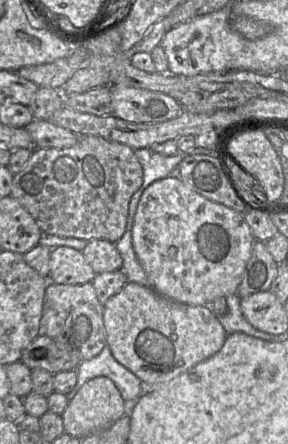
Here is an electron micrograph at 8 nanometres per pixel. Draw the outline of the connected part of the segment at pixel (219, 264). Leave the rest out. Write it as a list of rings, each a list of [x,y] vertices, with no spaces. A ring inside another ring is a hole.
[[[169,176],[144,190],[132,227],[133,248],[146,273],[148,286],[170,300],[191,306],[211,307],[216,298],[237,294],[254,242],[242,212],[213,202],[186,186],[181,179]]]

